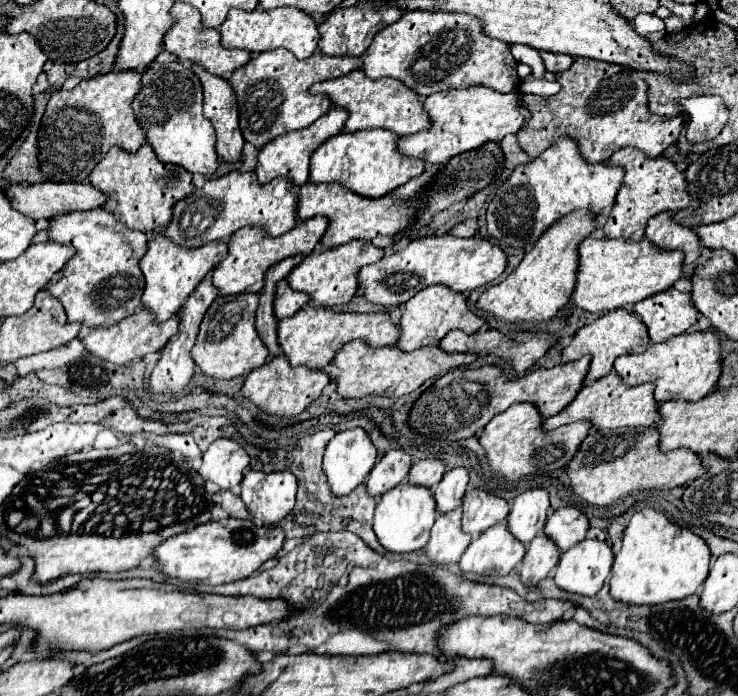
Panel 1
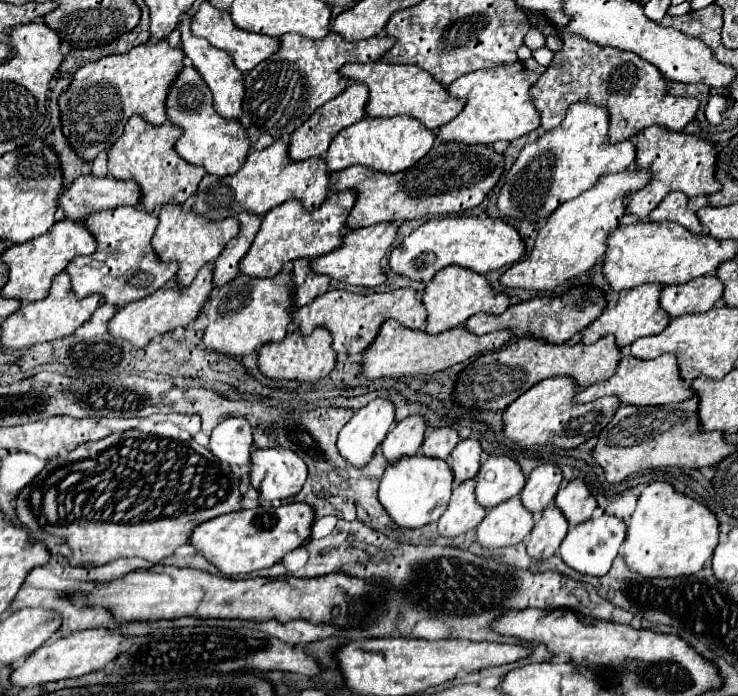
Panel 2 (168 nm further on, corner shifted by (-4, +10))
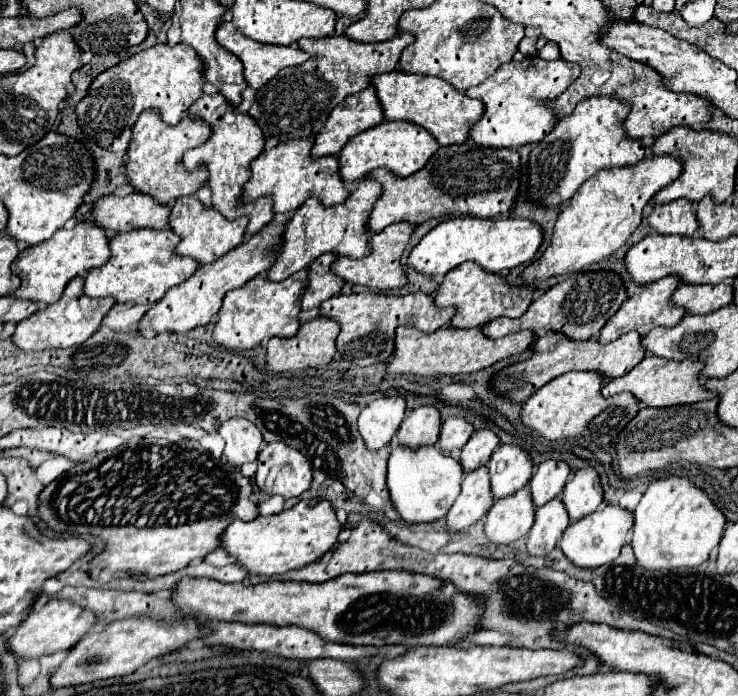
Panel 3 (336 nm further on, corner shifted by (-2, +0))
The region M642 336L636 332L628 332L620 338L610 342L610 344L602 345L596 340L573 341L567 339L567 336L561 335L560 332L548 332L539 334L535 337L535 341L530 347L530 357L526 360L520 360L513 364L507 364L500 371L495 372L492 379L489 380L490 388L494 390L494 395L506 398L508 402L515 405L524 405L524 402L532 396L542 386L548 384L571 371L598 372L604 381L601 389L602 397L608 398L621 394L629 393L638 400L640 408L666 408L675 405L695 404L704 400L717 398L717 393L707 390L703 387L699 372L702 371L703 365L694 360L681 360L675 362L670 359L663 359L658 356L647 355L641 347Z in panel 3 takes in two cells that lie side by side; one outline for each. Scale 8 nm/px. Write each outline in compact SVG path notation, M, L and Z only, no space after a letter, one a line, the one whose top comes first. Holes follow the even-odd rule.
M548 332L539 334L530 347L530 357L513 364L507 364L500 371L495 372L489 380L490 388L494 395L506 398L515 405L524 405L524 402L542 386L548 384L571 371L598 372L603 381L621 378L629 374L646 353L641 347L642 336L636 332L628 332L620 338L602 345L596 340L573 341L560 332Z
M646 354L644 359L634 366L633 370L630 370L629 374L618 379L605 381L601 389L601 394L602 397L608 398L609 396L621 394L622 392L629 393L631 396L634 396L635 400L638 400L640 408L666 408L675 405L695 404L704 400L717 398L716 392L703 387L703 381L701 381L699 375L702 368L703 365L698 361L681 360L675 362L674 360Z

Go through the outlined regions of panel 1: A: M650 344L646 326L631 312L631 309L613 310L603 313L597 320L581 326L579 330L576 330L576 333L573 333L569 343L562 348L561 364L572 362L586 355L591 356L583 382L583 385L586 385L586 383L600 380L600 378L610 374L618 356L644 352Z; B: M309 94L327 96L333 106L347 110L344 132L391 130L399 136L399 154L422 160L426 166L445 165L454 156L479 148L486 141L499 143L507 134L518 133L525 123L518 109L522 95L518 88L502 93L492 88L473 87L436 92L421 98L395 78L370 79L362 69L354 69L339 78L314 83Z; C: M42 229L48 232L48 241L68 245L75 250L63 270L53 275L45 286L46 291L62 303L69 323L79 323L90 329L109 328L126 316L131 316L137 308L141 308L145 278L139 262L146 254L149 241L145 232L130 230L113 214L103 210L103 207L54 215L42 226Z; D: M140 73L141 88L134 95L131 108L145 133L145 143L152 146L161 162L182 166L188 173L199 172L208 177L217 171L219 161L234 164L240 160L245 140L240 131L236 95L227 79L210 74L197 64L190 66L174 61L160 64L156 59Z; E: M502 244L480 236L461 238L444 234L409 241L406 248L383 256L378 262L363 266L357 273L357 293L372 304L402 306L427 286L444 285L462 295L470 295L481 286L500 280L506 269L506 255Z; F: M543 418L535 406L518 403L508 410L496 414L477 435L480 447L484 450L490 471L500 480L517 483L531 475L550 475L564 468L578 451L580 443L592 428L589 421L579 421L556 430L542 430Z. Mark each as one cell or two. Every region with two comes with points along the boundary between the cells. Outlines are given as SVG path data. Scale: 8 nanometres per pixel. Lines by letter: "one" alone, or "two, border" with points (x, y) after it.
A: one
B: two, border (422, 98), (422, 107), (429, 120), (429, 126), (420, 131), (407, 133), (399, 137)
C: one
D: two, border (193, 65), (193, 71), (203, 92), (202, 112), (215, 131), (214, 149), (219, 160)
E: one
F: one

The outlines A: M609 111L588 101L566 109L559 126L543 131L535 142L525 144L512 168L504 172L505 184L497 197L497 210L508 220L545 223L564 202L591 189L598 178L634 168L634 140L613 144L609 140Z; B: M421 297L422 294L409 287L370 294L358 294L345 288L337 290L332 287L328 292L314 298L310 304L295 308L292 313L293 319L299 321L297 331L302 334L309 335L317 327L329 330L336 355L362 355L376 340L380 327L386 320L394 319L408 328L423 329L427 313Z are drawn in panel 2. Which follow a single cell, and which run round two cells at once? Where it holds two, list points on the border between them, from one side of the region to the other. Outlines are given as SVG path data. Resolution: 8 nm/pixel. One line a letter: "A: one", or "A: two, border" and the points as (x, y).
A: one
B: one

